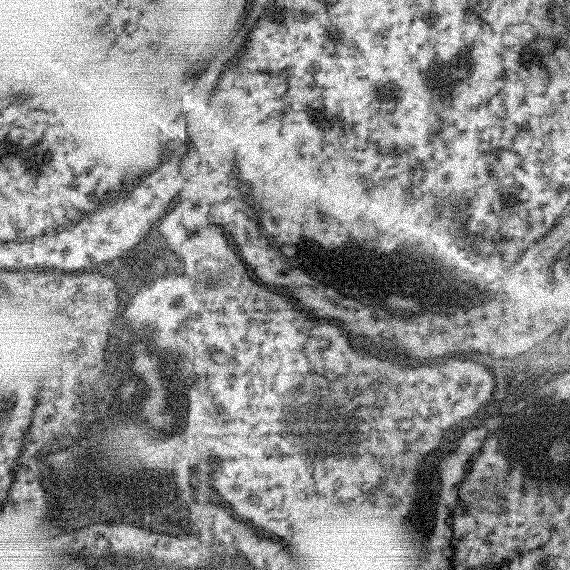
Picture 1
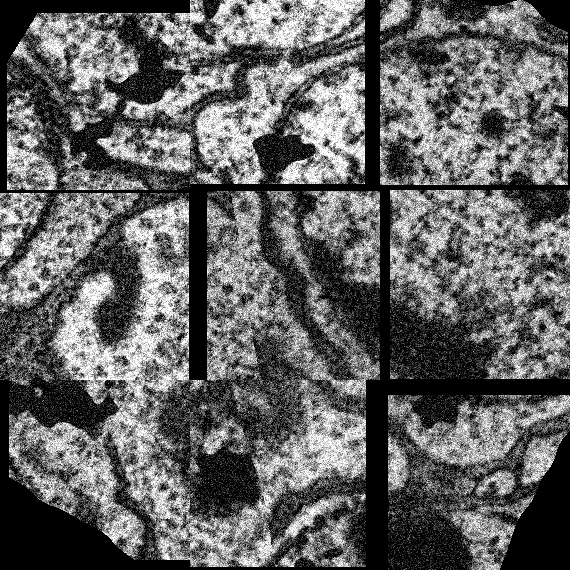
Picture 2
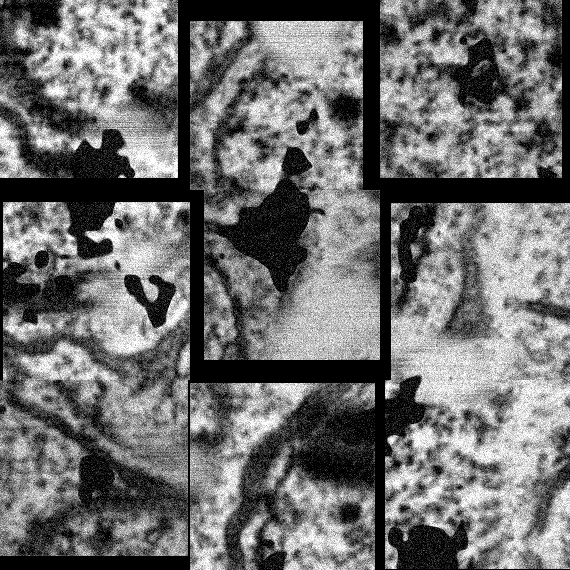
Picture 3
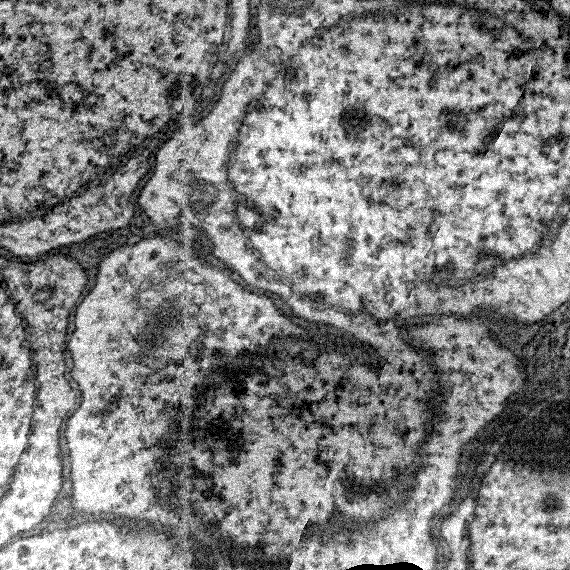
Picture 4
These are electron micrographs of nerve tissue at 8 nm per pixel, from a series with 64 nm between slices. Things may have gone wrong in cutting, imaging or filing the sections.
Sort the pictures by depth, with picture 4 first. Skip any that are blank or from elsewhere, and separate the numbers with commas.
4, 3, 2, 1

